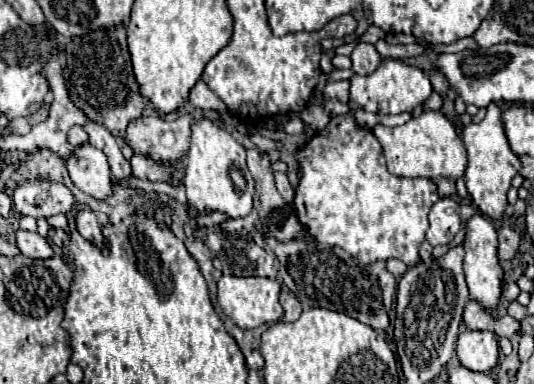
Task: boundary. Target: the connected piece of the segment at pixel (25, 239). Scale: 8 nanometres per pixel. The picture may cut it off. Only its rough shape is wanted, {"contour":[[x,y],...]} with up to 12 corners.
{"contour":[[17,231],[17,247],[33,259],[53,257],[49,239]]}

